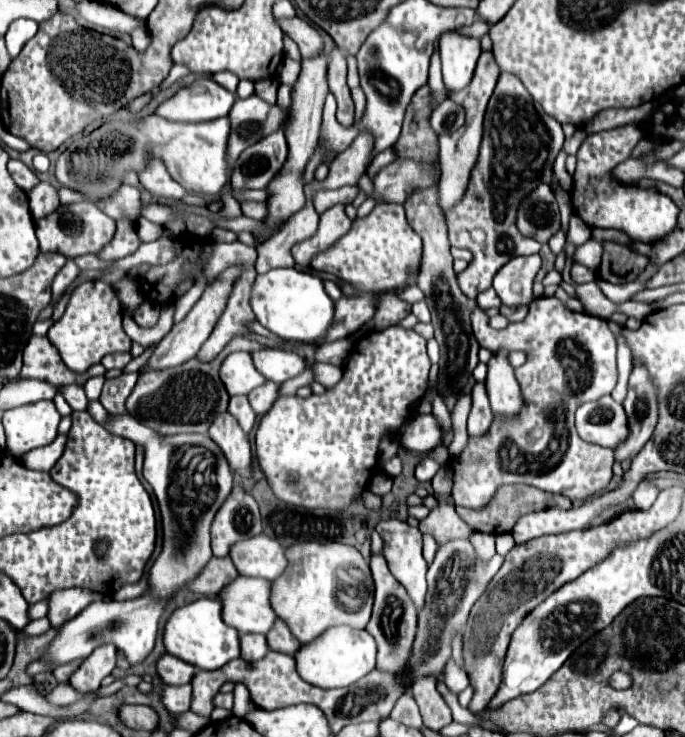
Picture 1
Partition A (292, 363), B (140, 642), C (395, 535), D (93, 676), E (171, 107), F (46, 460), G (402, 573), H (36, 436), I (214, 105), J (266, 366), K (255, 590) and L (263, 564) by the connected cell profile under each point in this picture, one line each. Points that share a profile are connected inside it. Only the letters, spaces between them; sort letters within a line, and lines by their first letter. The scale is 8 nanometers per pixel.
A J
B
C G
D
E I
F
H
K
L

